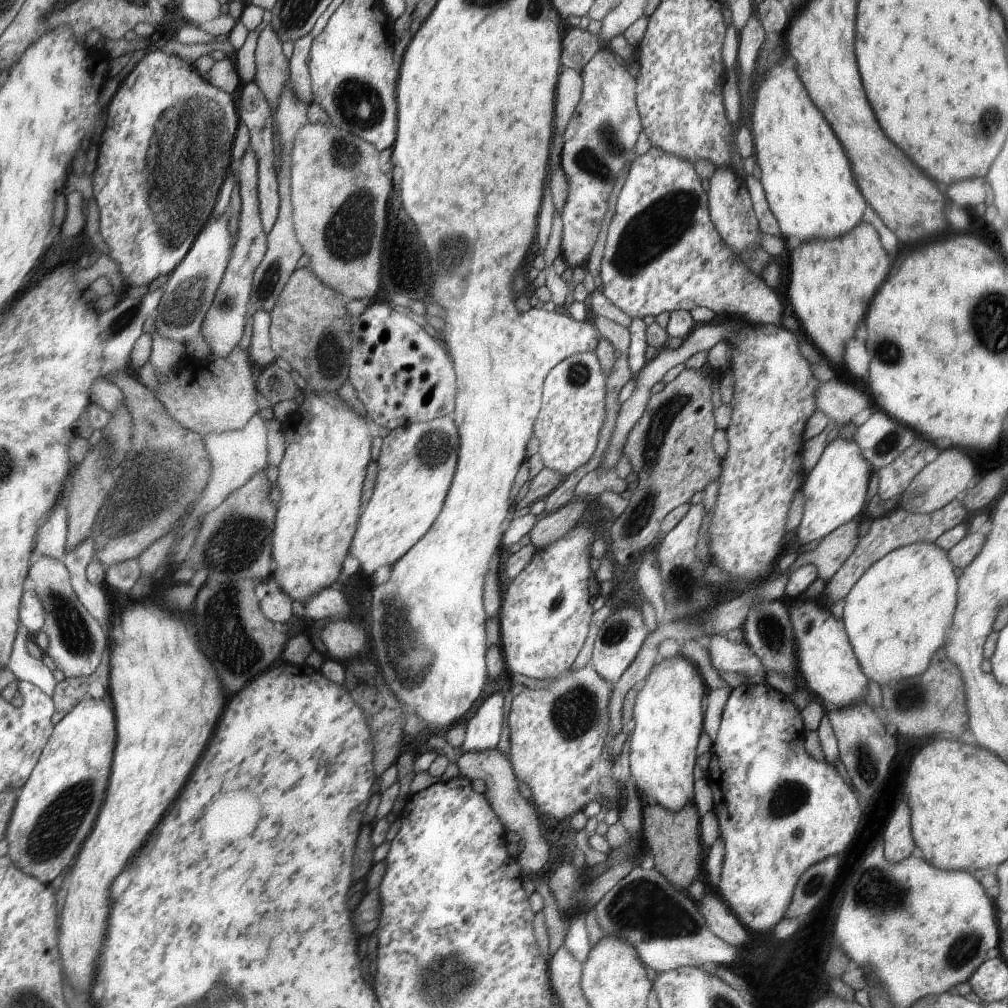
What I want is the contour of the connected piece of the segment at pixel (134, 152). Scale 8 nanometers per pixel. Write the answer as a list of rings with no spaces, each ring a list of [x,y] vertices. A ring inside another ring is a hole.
[[[149,51],[126,76],[118,92],[113,96],[110,110],[108,110],[108,128],[104,132],[104,138],[102,138],[100,168],[96,172],[94,190],[96,190],[96,198],[102,206],[100,215],[102,237],[111,247],[110,255],[120,264],[129,287],[144,286],[144,284],[150,284],[158,276],[171,273],[192,250],[192,242],[196,242],[194,238],[201,234],[202,226],[208,222],[210,212],[215,207],[214,204],[217,204],[218,190],[226,178],[228,164],[232,162],[230,148],[232,148],[236,130],[238,130],[238,116],[236,116],[236,106],[234,106],[232,95],[226,94],[224,90],[210,84],[206,77],[197,71],[197,68],[194,68],[190,62],[178,58],[178,56],[170,56],[170,54],[164,54],[160,51]]]

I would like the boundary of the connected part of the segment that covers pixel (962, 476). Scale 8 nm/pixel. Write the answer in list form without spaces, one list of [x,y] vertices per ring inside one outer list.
[[[956,448],[940,450],[937,458],[918,472],[908,488],[901,494],[900,506],[908,512],[916,514],[934,512],[956,499],[956,494],[960,494],[964,488],[968,488],[972,478],[974,478],[974,466],[966,454],[962,454]]]

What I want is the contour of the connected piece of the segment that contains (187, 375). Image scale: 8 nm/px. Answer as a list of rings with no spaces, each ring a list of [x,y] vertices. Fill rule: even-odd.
[[[238,344],[226,358],[210,354],[206,358],[183,355],[166,374],[156,372],[156,398],[168,414],[196,434],[230,432],[244,428],[258,412],[256,386],[250,372],[248,352]]]

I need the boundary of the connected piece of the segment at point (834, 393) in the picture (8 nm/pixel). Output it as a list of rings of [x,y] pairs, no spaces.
[[[832,380],[818,388],[817,406],[836,424],[842,426],[851,422],[865,408],[872,406],[873,398],[864,398],[860,390],[850,384]]]

